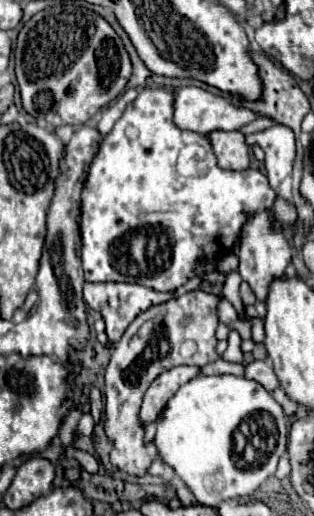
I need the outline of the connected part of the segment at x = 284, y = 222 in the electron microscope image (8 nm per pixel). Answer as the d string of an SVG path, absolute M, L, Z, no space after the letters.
M276 198L276 204L272 206L272 212L274 212L274 218L276 218L276 224L278 224L278 226L290 228L292 222L296 220L296 210L294 210L294 206L286 204L286 202L280 200L280 198Z

